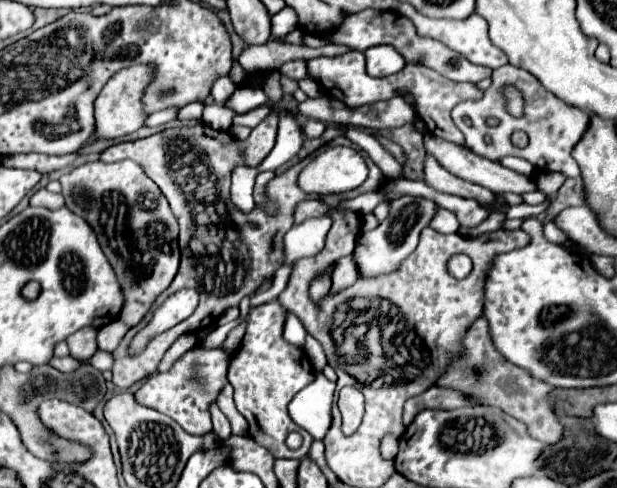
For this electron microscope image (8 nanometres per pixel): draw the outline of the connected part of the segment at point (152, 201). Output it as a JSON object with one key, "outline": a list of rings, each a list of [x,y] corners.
{"outline":[[[132,160],[82,164],[70,174],[64,174],[60,184],[66,208],[92,226],[104,256],[116,272],[124,294],[118,320],[126,326],[138,324],[156,296],[170,286],[180,264],[178,226],[164,194]]]}

